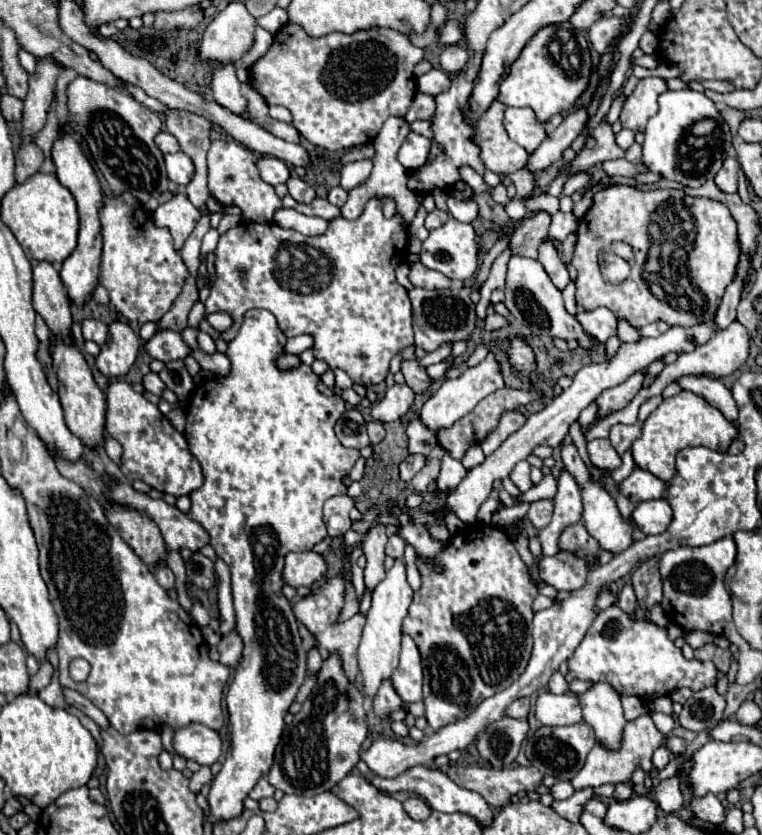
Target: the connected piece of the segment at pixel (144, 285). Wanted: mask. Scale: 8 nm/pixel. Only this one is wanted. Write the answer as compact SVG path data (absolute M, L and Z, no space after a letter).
M111 196L101 208L103 258L101 284L109 290L111 304L131 322L159 322L159 316L171 308L179 294L179 284L187 278L187 268L173 248L171 234L155 228L153 216L133 196Z

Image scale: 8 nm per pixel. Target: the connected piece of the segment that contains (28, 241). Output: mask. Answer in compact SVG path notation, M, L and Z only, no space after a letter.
M37 172L31 176L31 180L11 188L3 198L1 220L15 234L31 262L63 262L77 246L77 204L71 192L59 184L55 174Z

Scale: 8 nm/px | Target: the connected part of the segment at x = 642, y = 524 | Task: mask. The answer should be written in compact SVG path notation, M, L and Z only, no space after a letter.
M663 498L639 502L631 518L643 534L661 534L671 522L671 506Z

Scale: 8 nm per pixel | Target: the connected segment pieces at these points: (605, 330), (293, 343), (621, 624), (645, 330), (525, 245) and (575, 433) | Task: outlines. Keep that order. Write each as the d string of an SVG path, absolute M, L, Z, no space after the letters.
M597 308L597 310L585 310L575 314L581 326L601 344L607 342L613 334L617 334L617 320L615 314L609 308Z
M301 334L301 336L293 336L293 338L287 340L287 352L289 354L301 354L311 346L313 346L313 336L311 334Z
M617 604L599 612L593 620L583 642L569 660L569 670L575 672L579 680L607 682L621 696L637 696L643 702L651 702L657 696L669 696L679 688L697 692L713 686L717 680L713 662L687 660L681 648L669 640L665 626L659 626L649 618L635 618Z
M657 320L657 322L651 322L651 324L643 326L643 328L639 328L639 334L645 336L645 338L649 338L649 336L661 336L661 334L667 332L667 330L669 330L669 326L667 326L665 322Z
M539 212L537 216L525 220L525 224L509 240L511 256L537 258L539 240L545 240L549 224L551 224L551 216L547 212Z
M575 422L571 428L569 428L569 436L571 436L571 440L573 440L573 444L577 446L577 450L579 450L579 456L583 458L583 462L585 464L589 464L591 466L591 460L589 460L589 456L587 456L587 448L585 448L585 436L583 436L583 432L579 430L579 424Z

